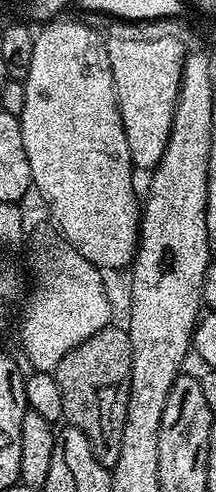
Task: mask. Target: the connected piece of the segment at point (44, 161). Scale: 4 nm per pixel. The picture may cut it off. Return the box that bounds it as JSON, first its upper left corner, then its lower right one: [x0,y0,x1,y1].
[20,20,142,270]

